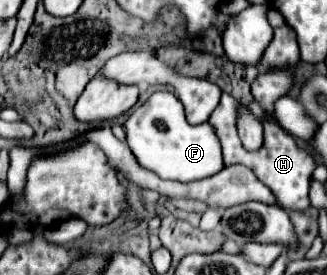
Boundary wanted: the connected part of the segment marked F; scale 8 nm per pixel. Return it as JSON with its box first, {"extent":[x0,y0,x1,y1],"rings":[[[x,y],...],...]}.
{"extent":[125,91,225,183],"rings":[[[157,91],[141,107],[137,107],[125,121],[125,131],[127,145],[131,147],[137,161],[163,179],[185,183],[211,177],[225,167],[219,137],[211,123],[189,125],[181,101],[169,91]]]}

